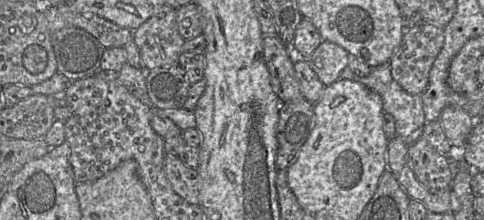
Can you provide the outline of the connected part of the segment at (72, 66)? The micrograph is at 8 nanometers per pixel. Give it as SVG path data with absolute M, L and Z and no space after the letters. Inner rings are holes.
M66 27L52 34L52 44L56 55L58 72L50 79L32 86L33 93L53 95L65 91L71 81L96 74L101 69L101 59L105 48L87 31L77 27Z

